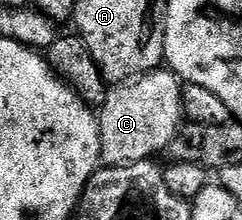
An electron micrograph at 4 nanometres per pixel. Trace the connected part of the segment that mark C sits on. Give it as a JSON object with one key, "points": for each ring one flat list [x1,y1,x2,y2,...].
{"points":[[158,68,141,74,137,78,128,78,108,87,105,102,99,108,101,123,101,161,106,167,131,165,136,162,156,159,156,154,164,155,169,149,171,140,175,140,178,130,183,125,181,108,181,87,183,83,172,70]]}

